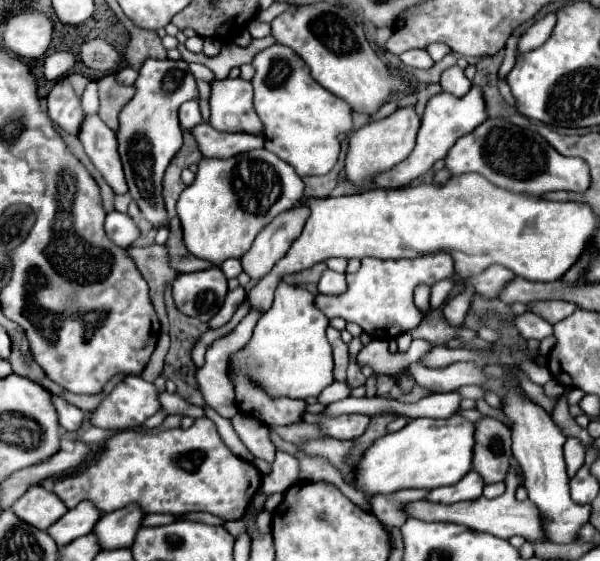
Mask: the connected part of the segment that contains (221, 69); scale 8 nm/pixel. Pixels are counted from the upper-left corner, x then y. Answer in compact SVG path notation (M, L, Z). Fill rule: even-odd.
M265 36L265 38L259 38L259 40L251 40L251 44L247 48L241 48L233 42L225 42L221 52L215 56L215 58L208 58L201 53L193 53L186 49L183 44L179 44L177 49L180 51L183 60L187 63L202 62L206 66L209 66L215 74L217 80L225 80L229 70L235 68L235 66L241 66L241 64L247 64L253 60L253 56L261 50L265 50L267 46L271 46L275 42L273 36Z

